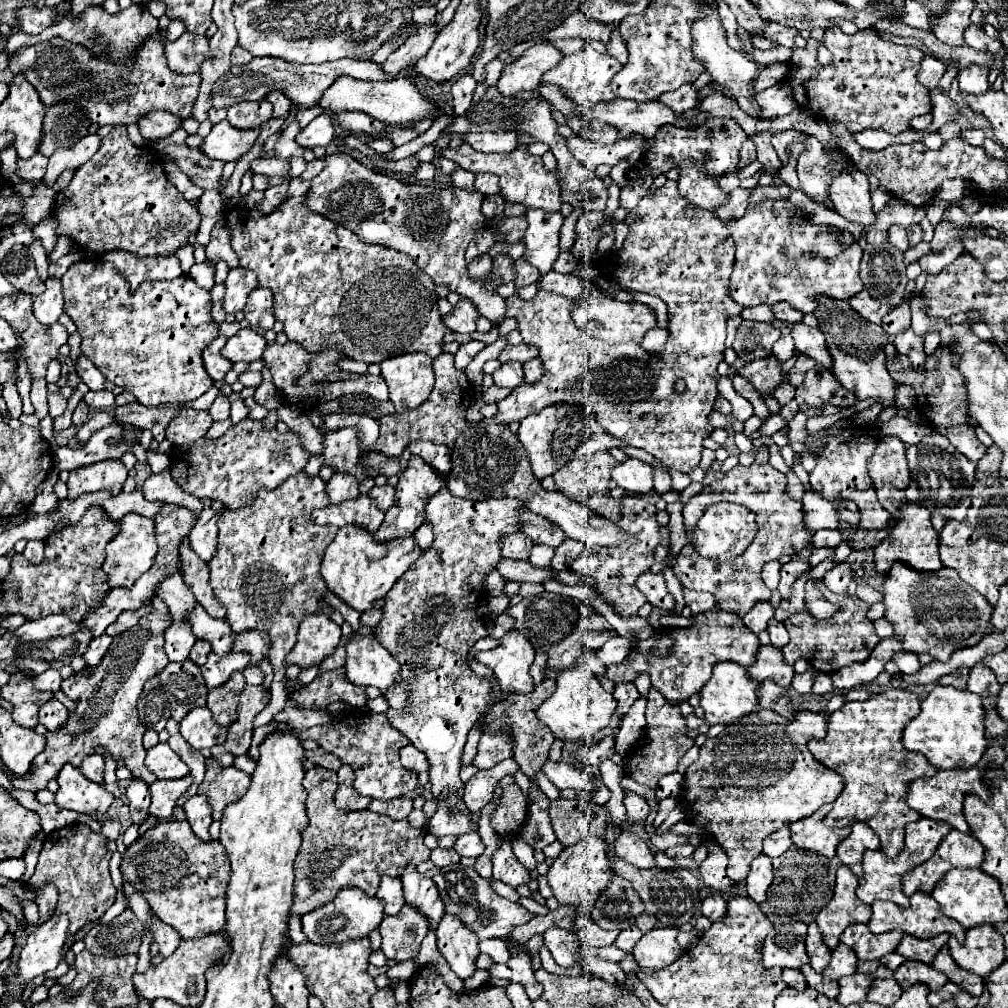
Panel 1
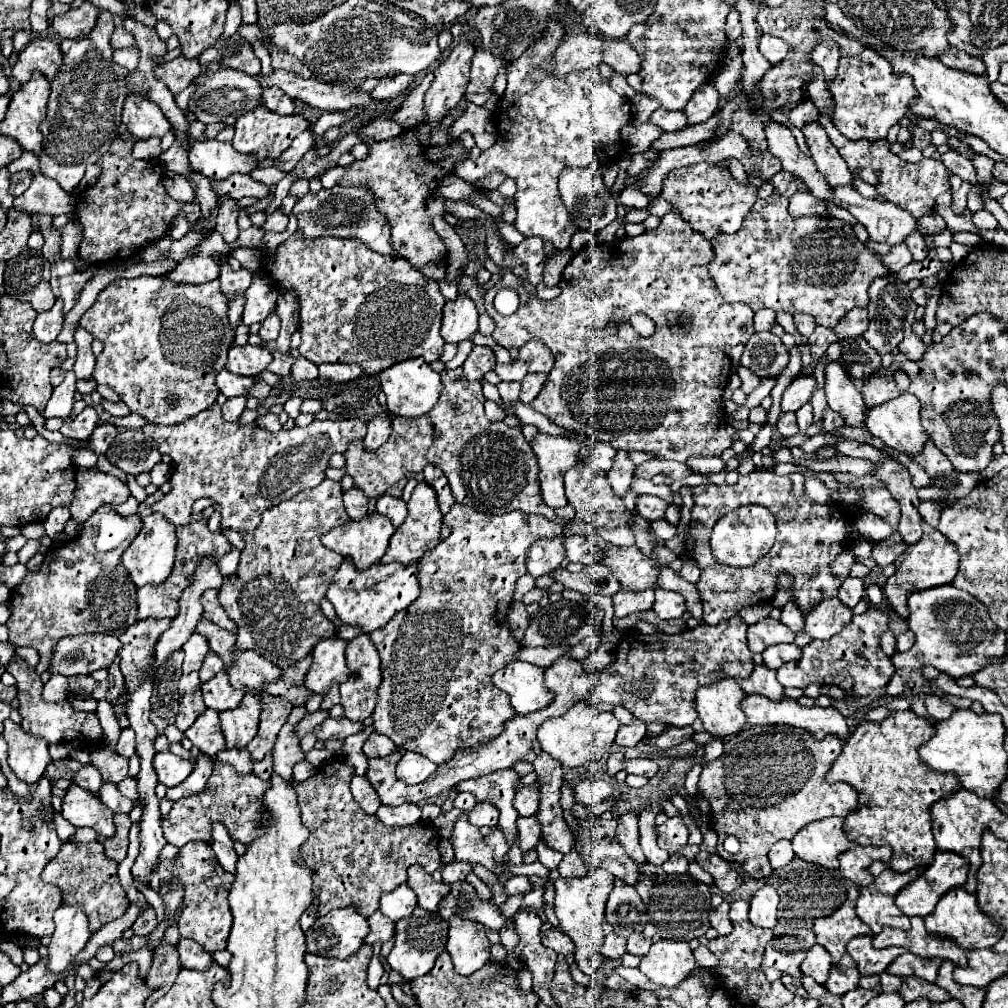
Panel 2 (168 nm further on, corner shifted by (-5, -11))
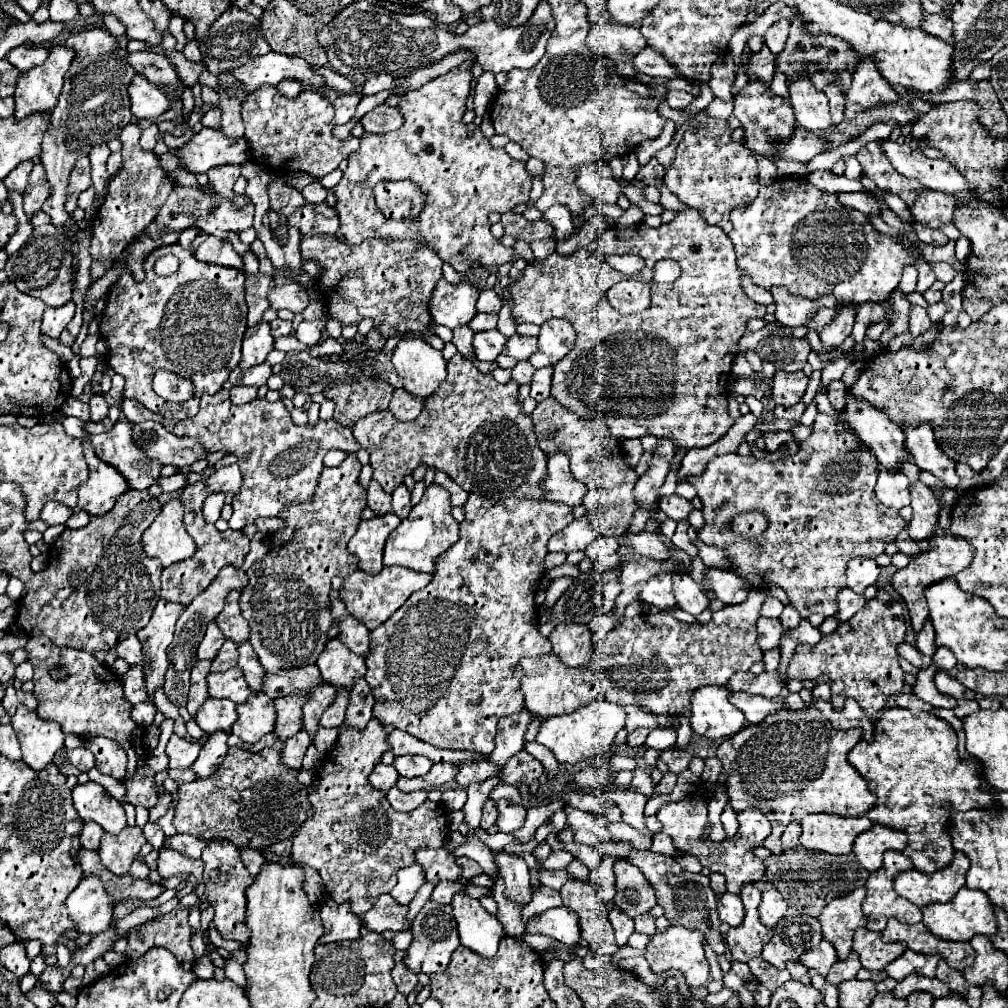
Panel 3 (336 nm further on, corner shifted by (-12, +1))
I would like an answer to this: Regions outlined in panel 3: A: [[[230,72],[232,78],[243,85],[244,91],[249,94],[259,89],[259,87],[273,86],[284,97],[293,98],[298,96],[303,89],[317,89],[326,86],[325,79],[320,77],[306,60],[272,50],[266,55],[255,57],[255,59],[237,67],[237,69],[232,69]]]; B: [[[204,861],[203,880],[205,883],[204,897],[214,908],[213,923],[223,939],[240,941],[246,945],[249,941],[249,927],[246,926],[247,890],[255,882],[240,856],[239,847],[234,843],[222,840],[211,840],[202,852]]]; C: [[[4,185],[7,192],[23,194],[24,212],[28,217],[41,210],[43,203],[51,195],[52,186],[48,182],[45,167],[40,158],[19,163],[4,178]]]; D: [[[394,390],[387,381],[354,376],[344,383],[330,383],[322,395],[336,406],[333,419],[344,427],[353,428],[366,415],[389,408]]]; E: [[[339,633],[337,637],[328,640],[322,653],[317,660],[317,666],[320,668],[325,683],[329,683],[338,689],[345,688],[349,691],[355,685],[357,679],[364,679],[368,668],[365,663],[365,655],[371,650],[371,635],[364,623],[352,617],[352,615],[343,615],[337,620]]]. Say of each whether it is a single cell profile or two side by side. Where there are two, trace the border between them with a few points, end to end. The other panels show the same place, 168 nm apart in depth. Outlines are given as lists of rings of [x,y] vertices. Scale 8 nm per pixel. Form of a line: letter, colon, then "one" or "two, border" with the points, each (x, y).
A: two, border (275, 86), (287, 77), (295, 79), (304, 88)
B: one
C: two, border (33, 160), (27, 177), (23, 194)
D: one
E: two, border (336, 637), (354, 652), (364, 656)

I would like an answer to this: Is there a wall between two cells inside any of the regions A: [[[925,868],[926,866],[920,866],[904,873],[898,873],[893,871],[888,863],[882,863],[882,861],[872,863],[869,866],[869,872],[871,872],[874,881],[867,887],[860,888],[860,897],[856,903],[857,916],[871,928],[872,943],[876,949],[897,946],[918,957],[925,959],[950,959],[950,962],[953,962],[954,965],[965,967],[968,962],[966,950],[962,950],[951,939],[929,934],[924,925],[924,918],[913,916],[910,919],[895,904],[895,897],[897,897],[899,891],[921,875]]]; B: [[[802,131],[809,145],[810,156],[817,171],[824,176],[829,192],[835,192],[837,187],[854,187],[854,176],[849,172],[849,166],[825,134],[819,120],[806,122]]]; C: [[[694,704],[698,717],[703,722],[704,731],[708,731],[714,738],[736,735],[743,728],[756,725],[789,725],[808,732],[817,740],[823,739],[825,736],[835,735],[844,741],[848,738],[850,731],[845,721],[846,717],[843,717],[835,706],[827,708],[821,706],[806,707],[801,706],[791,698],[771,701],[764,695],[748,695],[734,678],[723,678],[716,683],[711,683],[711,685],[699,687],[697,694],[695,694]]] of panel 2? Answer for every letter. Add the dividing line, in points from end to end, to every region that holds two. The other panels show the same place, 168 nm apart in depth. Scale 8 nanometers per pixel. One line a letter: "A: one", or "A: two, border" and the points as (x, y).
A: two, border (911, 919), (908, 929), (886, 925), (877, 934), (872, 936)
B: one
C: two, border (746, 694), (741, 701), (741, 709), (745, 714), (745, 723), (747, 725)

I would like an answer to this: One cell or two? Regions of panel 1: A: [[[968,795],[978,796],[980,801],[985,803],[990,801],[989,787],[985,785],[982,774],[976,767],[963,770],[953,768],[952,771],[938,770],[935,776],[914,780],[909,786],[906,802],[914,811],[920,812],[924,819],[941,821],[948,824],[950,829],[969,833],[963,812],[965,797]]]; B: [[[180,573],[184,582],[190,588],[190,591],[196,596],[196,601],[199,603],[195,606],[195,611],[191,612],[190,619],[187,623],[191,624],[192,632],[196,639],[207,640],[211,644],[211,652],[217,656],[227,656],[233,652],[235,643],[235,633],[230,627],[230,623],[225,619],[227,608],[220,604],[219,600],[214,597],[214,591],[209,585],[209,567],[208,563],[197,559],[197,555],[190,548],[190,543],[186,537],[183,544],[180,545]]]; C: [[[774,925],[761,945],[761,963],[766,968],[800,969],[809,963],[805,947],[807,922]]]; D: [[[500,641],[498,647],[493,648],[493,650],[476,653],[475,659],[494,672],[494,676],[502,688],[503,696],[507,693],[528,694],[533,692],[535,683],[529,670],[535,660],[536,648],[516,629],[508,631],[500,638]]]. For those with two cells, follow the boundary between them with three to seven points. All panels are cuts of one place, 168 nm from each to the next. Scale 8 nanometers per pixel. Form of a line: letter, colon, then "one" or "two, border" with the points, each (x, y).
A: one
B: two, border (199, 602), (210, 615), (224, 618)
C: one
D: one

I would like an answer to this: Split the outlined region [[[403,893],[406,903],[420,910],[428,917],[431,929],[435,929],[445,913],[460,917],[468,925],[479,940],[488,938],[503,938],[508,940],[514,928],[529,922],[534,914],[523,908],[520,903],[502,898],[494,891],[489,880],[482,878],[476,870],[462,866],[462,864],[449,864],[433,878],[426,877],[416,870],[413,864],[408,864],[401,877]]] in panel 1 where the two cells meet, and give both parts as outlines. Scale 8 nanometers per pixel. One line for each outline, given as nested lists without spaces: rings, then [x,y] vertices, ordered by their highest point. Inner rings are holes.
[[[459,863],[449,864],[439,869],[439,873],[435,874],[433,880],[436,882],[439,896],[444,902],[445,913],[460,917],[460,920],[479,936],[479,940],[488,938],[508,940],[508,936],[514,928],[529,922],[534,917],[534,914],[531,914],[527,908],[523,908],[520,903],[515,904],[515,902],[499,896],[489,880],[482,878],[474,867],[464,867]]]
[[[413,864],[406,866],[401,882],[406,903],[428,917],[431,929],[435,929],[445,914],[445,905],[439,896],[436,882],[418,872]]]

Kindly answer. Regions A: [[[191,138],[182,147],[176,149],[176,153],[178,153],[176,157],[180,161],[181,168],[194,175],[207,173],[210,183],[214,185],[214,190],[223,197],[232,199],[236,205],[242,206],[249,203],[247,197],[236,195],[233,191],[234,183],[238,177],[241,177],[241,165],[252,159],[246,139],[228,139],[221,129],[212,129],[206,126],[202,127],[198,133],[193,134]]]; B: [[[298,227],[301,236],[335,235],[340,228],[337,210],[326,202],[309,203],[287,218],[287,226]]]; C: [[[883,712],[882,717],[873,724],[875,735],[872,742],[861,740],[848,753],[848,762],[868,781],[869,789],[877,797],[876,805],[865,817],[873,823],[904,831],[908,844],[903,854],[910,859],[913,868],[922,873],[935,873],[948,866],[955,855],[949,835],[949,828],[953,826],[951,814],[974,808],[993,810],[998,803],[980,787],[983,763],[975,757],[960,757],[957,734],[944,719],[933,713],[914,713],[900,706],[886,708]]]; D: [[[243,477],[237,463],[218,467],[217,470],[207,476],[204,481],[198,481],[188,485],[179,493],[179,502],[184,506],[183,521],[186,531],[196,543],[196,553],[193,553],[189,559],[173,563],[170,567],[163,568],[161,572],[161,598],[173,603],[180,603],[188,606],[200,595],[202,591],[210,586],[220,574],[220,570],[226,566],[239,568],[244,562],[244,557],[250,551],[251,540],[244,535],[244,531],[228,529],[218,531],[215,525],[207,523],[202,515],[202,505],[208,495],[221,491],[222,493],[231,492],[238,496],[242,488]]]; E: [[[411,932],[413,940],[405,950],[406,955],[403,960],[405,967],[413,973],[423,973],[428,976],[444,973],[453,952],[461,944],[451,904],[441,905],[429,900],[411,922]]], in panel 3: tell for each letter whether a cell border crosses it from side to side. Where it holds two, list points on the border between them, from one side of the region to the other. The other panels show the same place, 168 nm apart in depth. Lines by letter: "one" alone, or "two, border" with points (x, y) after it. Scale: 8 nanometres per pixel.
A: two, border (240, 166), (238, 164), (226, 163), (213, 166), (206, 172)
B: one
C: one
D: one
E: one

